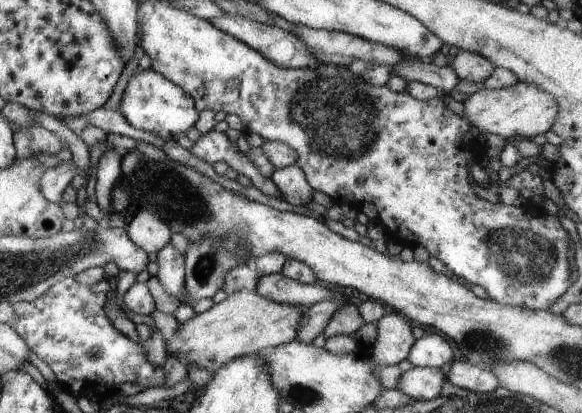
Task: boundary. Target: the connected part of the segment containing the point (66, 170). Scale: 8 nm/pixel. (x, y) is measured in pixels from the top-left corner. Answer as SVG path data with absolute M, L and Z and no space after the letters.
M72 159L61 161L57 167L46 169L42 179L40 179L40 191L42 191L42 195L48 201L60 204L64 190L80 172L80 169L76 167Z

